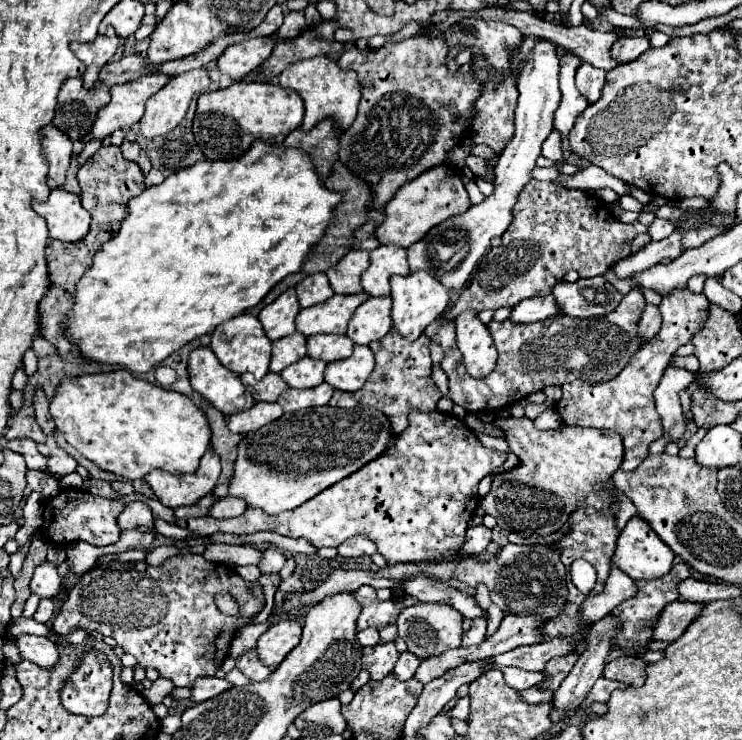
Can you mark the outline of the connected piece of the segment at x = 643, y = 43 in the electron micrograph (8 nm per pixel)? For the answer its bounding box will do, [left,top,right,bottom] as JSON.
[611,37,649,65]

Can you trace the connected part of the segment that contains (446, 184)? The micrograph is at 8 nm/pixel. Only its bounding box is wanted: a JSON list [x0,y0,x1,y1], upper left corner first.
[377,165,471,247]

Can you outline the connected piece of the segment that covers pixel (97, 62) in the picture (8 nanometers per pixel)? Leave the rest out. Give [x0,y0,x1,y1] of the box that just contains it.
[71,27,119,89]

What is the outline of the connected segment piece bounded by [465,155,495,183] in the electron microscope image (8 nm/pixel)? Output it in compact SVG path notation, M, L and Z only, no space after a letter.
M469 155L467 157L467 167L475 173L475 175L479 175L479 177L483 177L485 181L491 181L493 183L493 169L491 167L487 167L487 163L481 159L481 157L475 157L475 155Z

